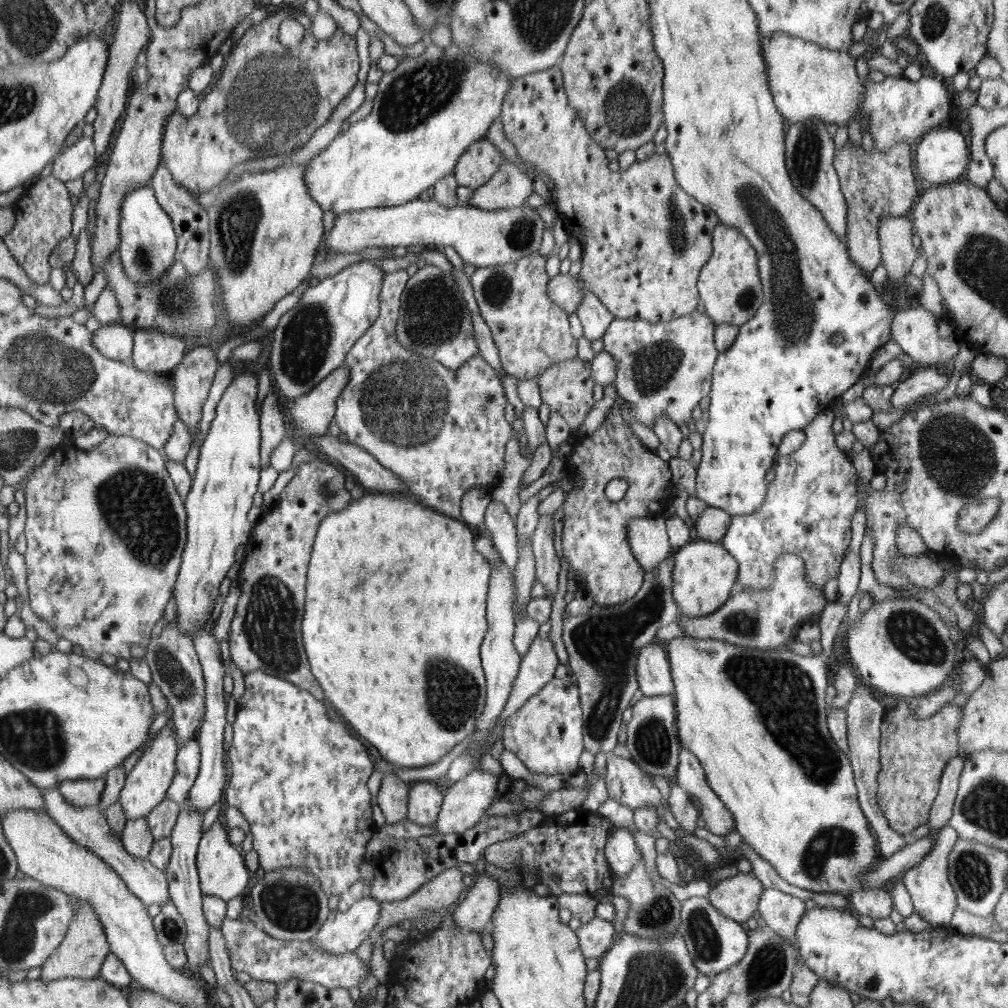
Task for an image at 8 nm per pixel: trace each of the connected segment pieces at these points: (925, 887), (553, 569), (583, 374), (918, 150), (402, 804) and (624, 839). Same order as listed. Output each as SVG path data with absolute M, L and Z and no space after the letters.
M943 826L935 832L935 844L931 848L931 852L927 856L923 856L919 860L917 866L909 868L905 874L903 874L903 884L911 896L911 902L913 902L913 910L917 912L917 916L921 916L921 920L927 922L929 928L945 928L951 920L951 916L955 914L957 910L957 900L955 900L955 892L949 884L949 864L947 864L947 856L951 852L951 848L955 846L955 842L959 840L957 832L951 828L951 826Z
M539 514L537 528L531 536L531 550L535 556L535 580L547 588L545 598L553 602L553 594L557 592L557 572L559 558L553 550L553 524L549 514Z
M569 358L569 360L557 362L551 368L539 372L537 384L539 384L539 392L541 392L541 402L545 402L549 406L551 414L559 412L571 430L575 430L583 424L583 418L595 404L593 394L591 394L591 388L595 386L593 376L591 376L591 364L583 362L579 358Z
M929 130L915 146L915 172L931 186L945 186L957 180L967 170L969 160L971 154L957 130Z
M383 772L379 792L377 792L377 806L385 816L385 824L397 824L407 818L407 796L409 786L403 784L395 774Z
M611 828L609 840L605 842L605 858L615 876L625 876L639 860L639 848L633 842L633 834L627 828Z

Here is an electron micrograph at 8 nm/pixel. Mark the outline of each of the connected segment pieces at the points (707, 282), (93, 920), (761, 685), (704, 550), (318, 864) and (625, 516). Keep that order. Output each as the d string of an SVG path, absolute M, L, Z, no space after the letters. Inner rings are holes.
M723 224L715 226L711 234L711 244L713 244L713 254L701 268L697 280L699 300L705 306L705 314L715 322L715 326L731 324L739 328L741 324L749 322L761 306L763 286L757 268L759 258L755 248L735 228Z
M73 898L77 900L79 908L77 908L77 920L73 920L71 928L67 930L67 936L63 938L61 946L47 958L47 962L41 966L41 978L43 982L53 982L53 980L61 980L61 978L71 978L71 980L95 980L99 978L101 974L101 964L105 962L107 954L111 952L109 950L109 942L107 942L107 936L105 936L105 926L101 926L101 922L97 920L97 912L91 908L89 902L81 900L81 898Z
M857 488L857 496L859 496L859 504L857 504L857 512L853 514L851 520L851 544L847 550L847 556L841 562L839 574L837 574L837 590L839 590L839 602L833 604L825 604L825 608L821 610L821 616L817 620L817 628L819 628L819 642L821 642L821 654L819 656L795 656L791 652L785 650L747 650L747 648L739 648L727 642L719 642L719 640L693 640L693 638L673 638L663 644L665 656L667 656L667 664L669 664L669 674L673 680L673 710L675 710L675 726L677 726L677 734L679 734L679 744L685 750L691 750L699 764L701 770L705 772L705 782L709 784L711 792L719 796L719 800L723 802L723 806L731 812L733 820L735 820L735 830L739 832L739 836L743 838L743 842L747 842L755 854L759 854L763 860L767 860L773 870L777 872L779 878L783 878L785 882L789 882L791 886L797 886L801 890L809 890L809 892L837 892L843 898L849 898L853 892L863 888L863 876L871 872L871 868L875 868L879 864L879 850L877 850L877 836L873 834L873 830L867 824L867 818L859 806L857 800L857 788L855 788L855 778L853 778L853 770L851 770L851 760L849 756L837 748L837 744L833 742L829 728L827 728L827 662L833 656L833 640L835 634L839 630L839 622L843 616L847 616L847 604L849 600L859 592L857 590L857 582L859 582L859 544L861 538L865 536L865 514L863 514L863 504L865 504L865 496L867 492L863 488Z
M689 542L673 552L673 560L675 564L671 572L671 596L679 612L689 618L713 614L729 600L729 596L737 588L739 564L719 542Z
M251 672L245 676L245 692L243 696L239 696L239 704L237 704L237 714L235 714L235 722L233 722L233 742L229 746L229 762L233 766L233 770L229 770L229 786L225 786L225 802L229 806L235 806L243 818L249 822L249 832L253 836L253 850L259 856L259 866L263 868L263 872L273 872L277 868L301 868L303 872L311 872L311 876L315 876L323 888L323 892L327 896L331 894L347 894L349 886L359 878L361 874L361 862L365 860L363 854L367 854L367 844L369 840L375 836L375 828L373 828L373 820L371 820L371 792L367 792L365 788L365 780L369 778L371 772L371 760L363 748L363 742L359 742L353 736L347 736L345 730L335 728L331 724L331 720L325 714L323 702L313 700L315 696L307 690L299 690L297 686L275 678L275 676L267 676L263 672ZM335 742L349 742L347 746L353 748L331 748L331 746L339 746Z
M613 404L607 412L607 420L589 436L583 438L579 446L571 448L571 458L567 462L571 478L581 478L581 486L577 490L571 490L561 506L563 514L563 532L561 532L561 546L563 546L563 556L569 564L571 570L579 572L581 576L581 590L589 590L593 604L599 606L613 606L619 602L631 600L639 592L641 576L645 570L639 566L635 560L631 546L629 546L629 536L627 536L627 522L631 518L643 516L643 518L653 518L653 516L663 516L667 506L671 504L671 472L667 468L667 462L663 462L655 450L649 450L637 436L633 436L629 424L621 416L619 404ZM613 478L625 478L629 490L619 502L609 502L603 494L605 484Z

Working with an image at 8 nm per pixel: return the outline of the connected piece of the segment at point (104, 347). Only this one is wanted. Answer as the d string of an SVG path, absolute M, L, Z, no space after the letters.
M103 324L103 328L93 334L93 346L105 358L129 364L133 354L133 330L121 324Z

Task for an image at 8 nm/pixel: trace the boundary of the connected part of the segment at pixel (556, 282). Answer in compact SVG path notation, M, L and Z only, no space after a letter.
M557 274L555 278L549 278L549 286L545 286L545 294L559 310L565 310L567 314L575 312L577 304L581 304L583 300L577 278L569 274Z

